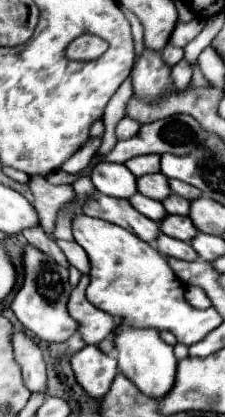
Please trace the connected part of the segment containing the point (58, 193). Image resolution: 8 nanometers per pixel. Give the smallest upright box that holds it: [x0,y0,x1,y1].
[28,177,74,235]

